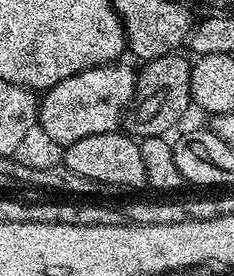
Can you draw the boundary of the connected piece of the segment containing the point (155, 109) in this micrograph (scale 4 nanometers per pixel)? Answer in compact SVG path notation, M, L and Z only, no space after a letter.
M183 53L162 55L156 59L146 60L138 68L135 80L133 110L130 112L129 118L125 123L126 130L132 136L142 137L143 139L148 139L154 135L166 136L168 134L167 131L173 130L182 121L187 107L190 108L192 106L192 60L186 54L184 55Z

